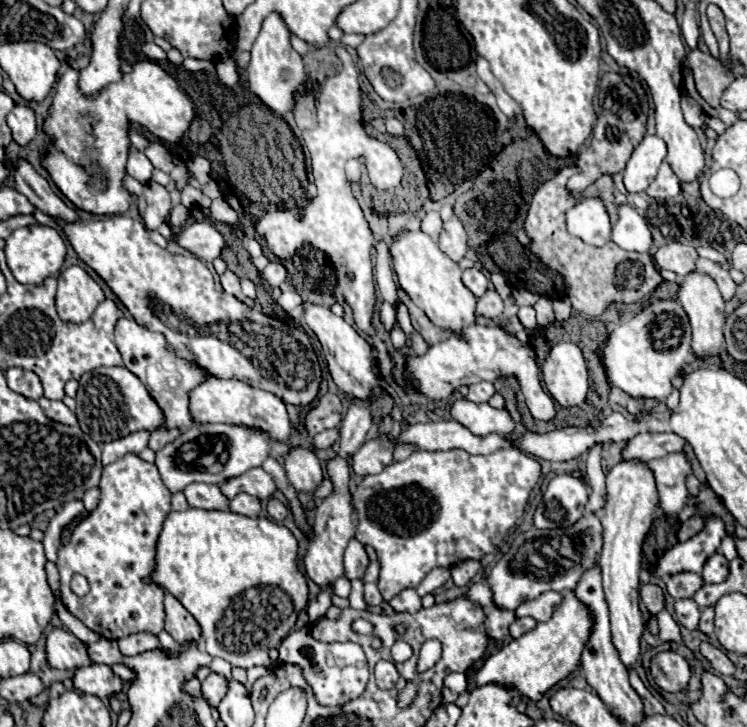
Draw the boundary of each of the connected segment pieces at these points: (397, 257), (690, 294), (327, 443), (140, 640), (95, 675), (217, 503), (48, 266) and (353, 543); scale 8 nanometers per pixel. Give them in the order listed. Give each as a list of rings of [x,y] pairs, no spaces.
[[[420,230],[402,234],[396,242],[392,242],[390,252],[400,286],[434,326],[452,330],[456,336],[462,336],[464,328],[476,324],[476,296],[472,296],[472,292],[462,284],[460,266],[450,260],[428,234]]]
[[[690,274],[684,276],[680,282],[680,292],[678,292],[678,302],[684,306],[690,326],[692,326],[692,354],[696,358],[704,356],[718,356],[722,346],[724,346],[724,336],[722,336],[722,326],[724,326],[724,298],[720,296],[720,290],[716,282],[704,274]]]
[[[334,428],[334,430],[324,430],[324,432],[318,432],[316,436],[314,436],[314,440],[312,440],[312,444],[314,444],[314,448],[316,450],[322,450],[322,448],[330,448],[330,446],[334,446],[336,442],[338,442],[338,430]]]
[[[138,632],[138,634],[132,634],[132,636],[126,636],[126,638],[118,640],[118,648],[126,656],[142,654],[142,652],[158,648],[158,646],[160,646],[158,636],[152,636],[150,632]]]
[[[92,664],[86,668],[78,668],[76,674],[72,676],[72,684],[76,690],[98,698],[110,698],[122,688],[122,680],[116,678],[110,666],[106,664]]]
[[[188,484],[182,490],[188,504],[204,510],[228,510],[228,498],[220,492],[216,484]]]
[[[32,224],[18,228],[6,240],[6,262],[20,284],[40,284],[48,276],[56,276],[66,258],[66,244],[64,238],[58,234],[56,228],[44,224]]]
[[[352,538],[348,542],[348,548],[344,552],[344,568],[346,568],[346,578],[348,580],[356,580],[364,574],[364,568],[368,566],[368,554],[364,550],[364,546]]]

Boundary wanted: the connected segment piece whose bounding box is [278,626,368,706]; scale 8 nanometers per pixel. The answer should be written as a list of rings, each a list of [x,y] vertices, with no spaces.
[[[304,626],[300,630],[290,632],[282,640],[278,652],[280,652],[280,662],[298,664],[304,670],[304,678],[312,686],[318,702],[324,706],[340,706],[348,700],[358,698],[366,688],[368,662],[366,662],[362,646],[358,646],[358,644],[352,644],[352,642],[324,644],[324,642],[314,640],[310,634],[310,628]]]

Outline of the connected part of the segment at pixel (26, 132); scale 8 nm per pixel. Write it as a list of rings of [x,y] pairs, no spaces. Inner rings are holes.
[[[16,106],[8,114],[8,126],[12,130],[12,140],[18,146],[26,146],[34,140],[38,128],[36,128],[36,116],[28,106]]]

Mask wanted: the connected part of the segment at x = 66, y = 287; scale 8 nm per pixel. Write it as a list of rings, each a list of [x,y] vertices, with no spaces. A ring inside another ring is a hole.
[[[70,266],[60,272],[56,310],[64,322],[86,322],[100,302],[104,302],[104,292],[86,270]]]

